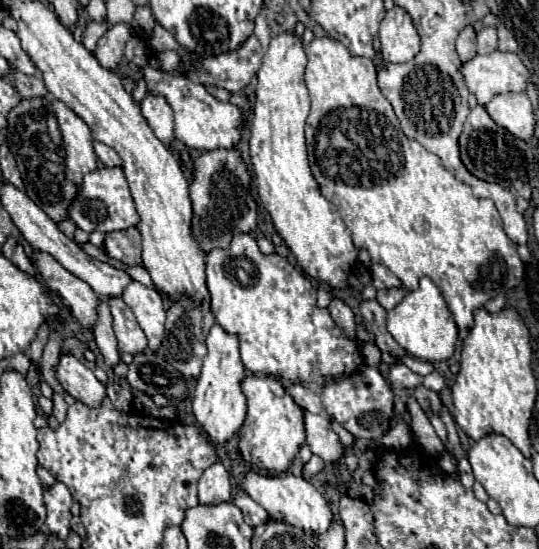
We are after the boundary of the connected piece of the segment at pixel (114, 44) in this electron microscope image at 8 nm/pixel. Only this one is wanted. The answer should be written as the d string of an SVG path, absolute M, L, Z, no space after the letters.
M118 23L108 27L108 31L102 35L102 39L98 41L96 47L96 59L98 63L108 69L108 71L116 71L120 59L124 57L124 45L132 35L132 27L126 23Z

